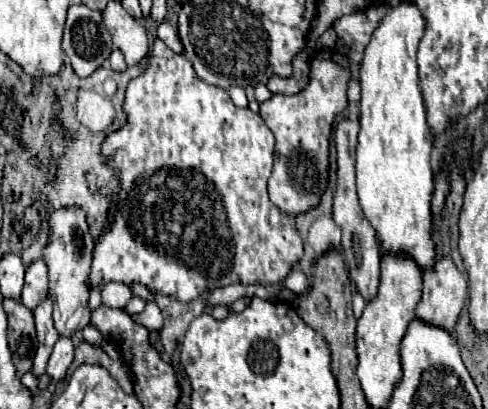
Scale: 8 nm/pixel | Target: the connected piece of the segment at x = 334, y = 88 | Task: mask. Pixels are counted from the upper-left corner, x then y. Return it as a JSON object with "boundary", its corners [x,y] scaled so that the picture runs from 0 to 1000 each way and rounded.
{"boundary":[[[643,137],[635,156],[635,200],[607,235],[557,235],[533,254],[533,284],[566,337],[566,391],[549,440],[549,469],[561,504],[586,523],[619,523],[656,494],[672,440],[672,357],[680,298],[709,264],[709,210],[717,171],[697,166],[680,147]]]}

